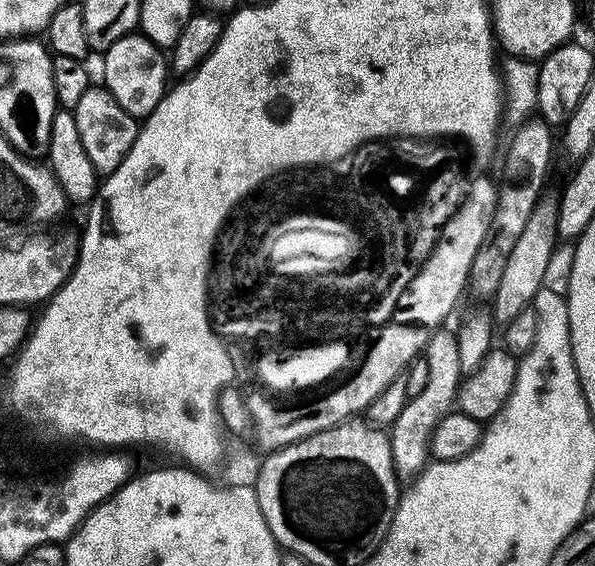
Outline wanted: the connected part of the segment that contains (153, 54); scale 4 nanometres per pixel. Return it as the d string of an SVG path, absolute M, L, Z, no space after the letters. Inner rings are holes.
M133 34L122 38L122 42L114 42L114 46L103 53L102 60L102 84L112 95L114 102L118 102L118 106L122 106L122 110L126 110L126 114L130 114L135 120L143 122L152 116L170 88L170 64L161 48L154 46L154 42L147 40L143 34Z

